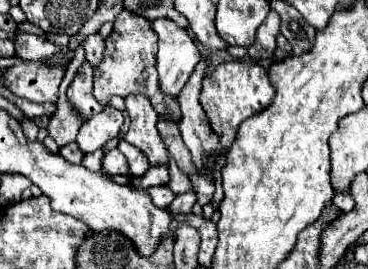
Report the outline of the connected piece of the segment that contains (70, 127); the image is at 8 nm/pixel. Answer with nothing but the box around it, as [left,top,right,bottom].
[47,67,87,147]

